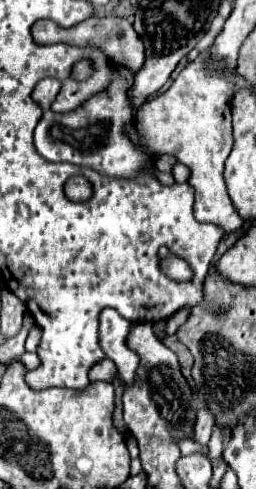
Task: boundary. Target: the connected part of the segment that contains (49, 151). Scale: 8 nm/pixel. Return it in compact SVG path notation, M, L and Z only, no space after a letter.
M109 60L109 63L114 73L107 91L95 95L93 99L89 99L89 103L85 103L77 111L65 115L45 111L43 119L35 127L35 149L43 159L87 165L111 177L137 175L143 163L143 155L123 135L123 127L127 123L133 123L135 119L135 109L127 99L127 91L134 83L135 74L131 69L117 65L112 60Z

